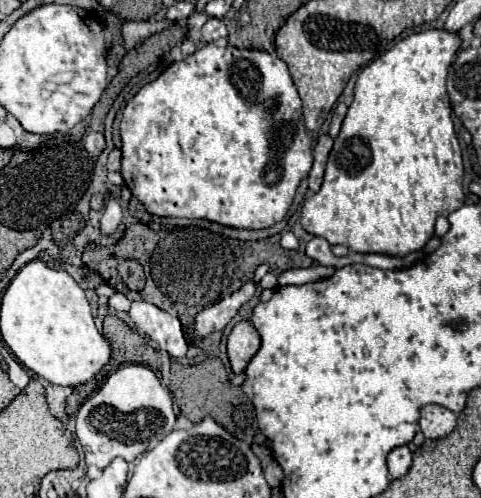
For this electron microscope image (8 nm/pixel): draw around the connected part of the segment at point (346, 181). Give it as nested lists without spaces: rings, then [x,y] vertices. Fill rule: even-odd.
[[[443,28],[421,30],[421,32],[415,32],[407,38],[403,38],[401,42],[397,42],[389,52],[385,52],[381,58],[377,58],[375,62],[371,62],[369,66],[365,66],[359,72],[357,82],[355,82],[355,100],[347,110],[347,116],[343,120],[339,136],[335,138],[335,146],[329,154],[329,162],[325,168],[325,178],[323,178],[321,190],[315,192],[311,198],[307,198],[303,204],[301,226],[305,228],[305,232],[325,238],[331,246],[343,244],[349,250],[361,252],[361,254],[385,252],[385,254],[393,254],[393,256],[405,256],[405,254],[415,252],[425,246],[425,242],[433,236],[435,220],[439,216],[449,216],[451,212],[461,208],[461,204],[465,202],[463,188],[461,188],[463,186],[463,158],[461,158],[461,146],[455,136],[455,128],[453,128],[453,120],[451,120],[451,106],[449,106],[449,98],[447,98],[447,90],[445,90],[445,78],[447,78],[449,66],[457,54],[459,46],[461,46],[461,36],[457,32],[449,32]]]

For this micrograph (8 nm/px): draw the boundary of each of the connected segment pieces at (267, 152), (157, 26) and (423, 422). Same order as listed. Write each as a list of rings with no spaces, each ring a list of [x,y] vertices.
[[[205,44],[203,48],[199,48],[185,60],[173,62],[153,82],[145,84],[127,102],[127,106],[123,110],[121,140],[123,140],[121,174],[123,174],[125,186],[133,192],[135,198],[139,198],[145,204],[149,214],[177,216],[177,218],[205,218],[205,220],[217,222],[221,226],[231,226],[231,228],[241,228],[241,230],[263,230],[263,228],[269,228],[269,226],[281,222],[291,208],[291,202],[295,198],[295,192],[297,192],[301,180],[309,174],[311,164],[313,164],[313,146],[311,146],[311,138],[307,136],[307,130],[305,130],[301,98],[289,76],[287,64],[281,58],[271,56],[269,52],[239,50],[235,46],[221,48],[215,44]]]
[[[147,20],[147,22],[123,22],[121,32],[123,32],[123,40],[125,40],[125,48],[133,48],[135,44],[143,42],[145,38],[149,38],[155,32],[161,32],[163,28],[169,28],[173,22],[171,20]]]
[[[423,406],[419,410],[419,426],[425,438],[445,438],[455,428],[455,414],[443,406]]]

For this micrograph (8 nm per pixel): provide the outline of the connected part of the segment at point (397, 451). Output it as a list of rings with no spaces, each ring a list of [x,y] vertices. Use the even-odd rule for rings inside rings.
[[[397,446],[387,454],[387,466],[389,474],[393,478],[401,478],[411,468],[411,452],[407,446]]]

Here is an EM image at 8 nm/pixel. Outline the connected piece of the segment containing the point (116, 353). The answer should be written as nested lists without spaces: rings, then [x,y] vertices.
[[[109,314],[103,320],[103,336],[109,342],[113,350],[113,358],[109,364],[101,370],[101,376],[107,376],[109,372],[117,370],[121,364],[145,364],[153,370],[161,368],[161,354],[155,350],[143,336],[133,332],[125,322],[121,322],[117,316]]]

